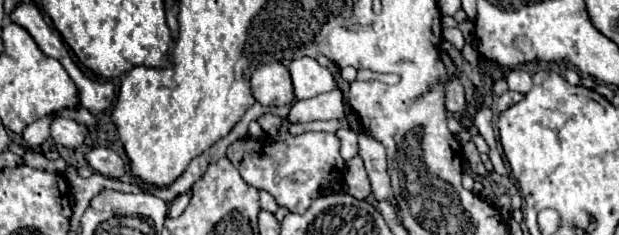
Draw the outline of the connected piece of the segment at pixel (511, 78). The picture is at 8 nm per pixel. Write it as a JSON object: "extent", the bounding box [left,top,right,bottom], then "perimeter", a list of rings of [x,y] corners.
{"extent":[506,68,532,94],"perimeter":[[[518,68],[510,70],[506,74],[506,82],[508,82],[510,90],[522,92],[522,94],[526,94],[532,88],[532,76],[528,72],[524,72],[524,70],[518,70]]]}

